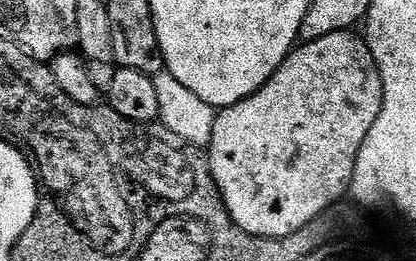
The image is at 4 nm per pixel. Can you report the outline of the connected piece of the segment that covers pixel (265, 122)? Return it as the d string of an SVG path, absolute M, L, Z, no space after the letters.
M340 30L331 32L331 36L323 36L314 42L301 42L285 57L283 64L273 73L271 80L267 80L267 84L263 88L259 88L251 96L239 100L239 104L224 107L215 120L215 132L211 132L207 157L215 184L223 196L225 207L234 224L243 228L243 232L247 232L251 236L286 238L299 232L299 228L311 224L311 220L315 220L315 216L338 205L344 199L341 197L344 194L346 197L350 193L359 148L363 148L363 140L367 140L367 132L371 132L371 124L375 124L375 120L379 120L379 112L383 108L384 99L385 85L381 79L377 61L375 56L371 56L369 46L360 33Z

